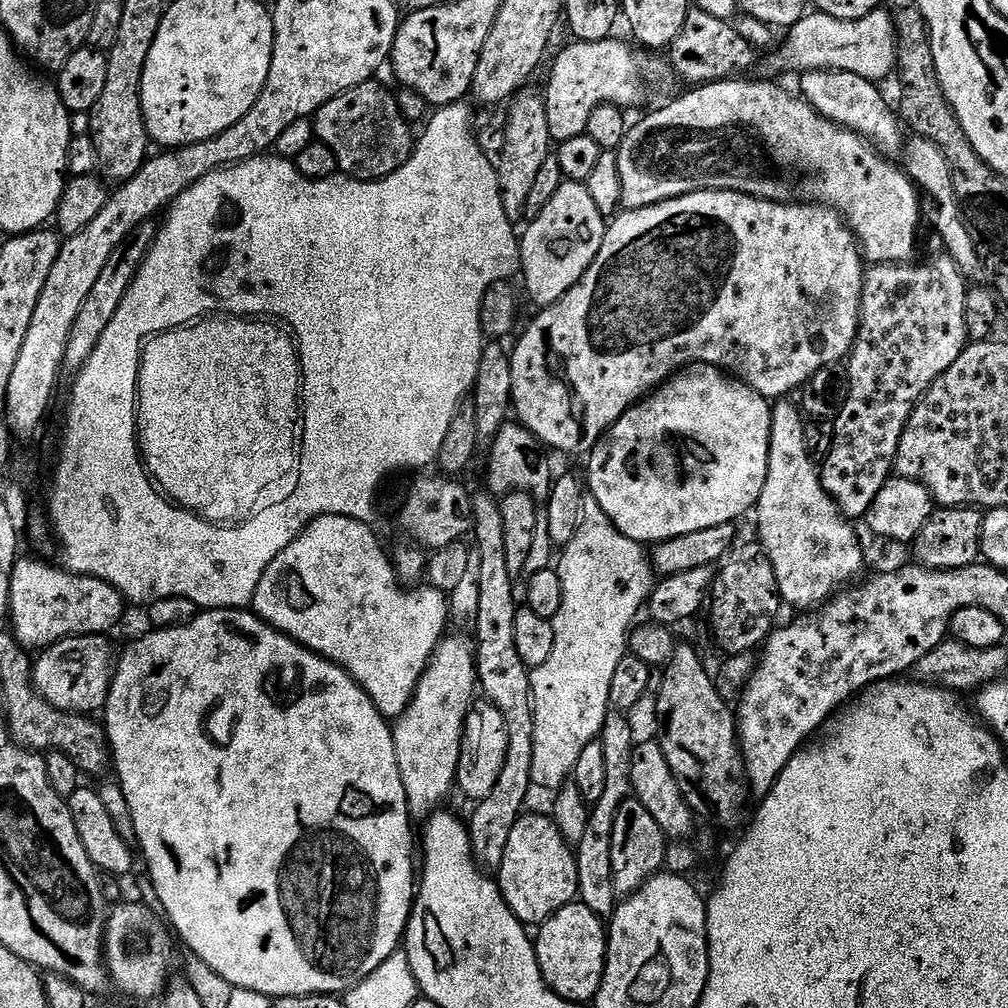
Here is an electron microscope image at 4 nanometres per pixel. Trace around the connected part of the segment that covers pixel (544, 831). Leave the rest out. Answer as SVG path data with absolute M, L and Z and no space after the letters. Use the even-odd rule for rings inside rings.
M519 817L508 842L507 856L499 867L500 894L509 910L525 927L543 927L551 912L556 912L574 896L578 860L562 833L549 818Z

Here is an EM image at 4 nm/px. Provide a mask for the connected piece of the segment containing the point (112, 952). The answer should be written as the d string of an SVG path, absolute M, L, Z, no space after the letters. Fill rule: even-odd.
M128 904L125 908L117 907L107 919L103 938L103 963L106 965L111 987L117 988L132 1000L163 997L170 984L168 975L172 972L173 937L162 923L161 917L157 916L140 904Z

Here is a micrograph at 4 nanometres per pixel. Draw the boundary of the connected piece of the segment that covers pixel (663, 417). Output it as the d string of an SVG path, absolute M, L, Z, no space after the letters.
M712 366L693 367L683 376L629 408L608 432L608 445L597 447L588 464L586 484L591 499L602 506L622 535L641 546L655 546L714 526L732 524L755 504L768 480L772 425L769 401L755 388L733 382Z

